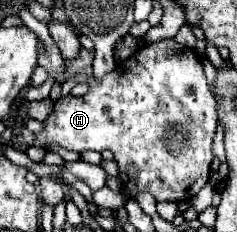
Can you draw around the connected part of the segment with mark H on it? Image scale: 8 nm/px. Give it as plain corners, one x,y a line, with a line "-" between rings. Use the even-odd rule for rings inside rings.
176,39
148,43
122,61
108,77
96,81
90,75
88,85
90,91
86,95
68,95
54,103
42,131
36,135
36,147
58,145
70,151
110,149
120,167
122,189
130,197
148,191
156,201
178,203
192,199
208,183
218,111
196,51
190,51
-
174,137
180,139
178,149
172,145

